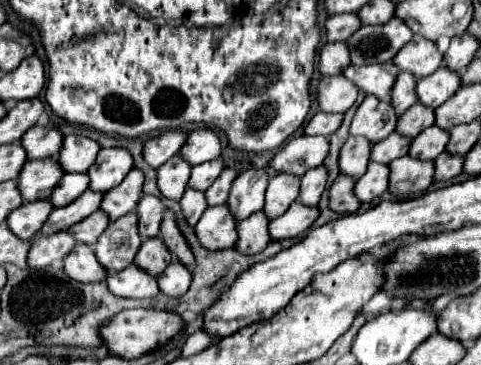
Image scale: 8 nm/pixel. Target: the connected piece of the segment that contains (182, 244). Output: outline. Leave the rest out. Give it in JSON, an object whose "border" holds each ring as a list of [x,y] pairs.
{"border":[[[166,210],[166,212],[164,212],[162,226],[160,226],[160,236],[164,238],[168,250],[170,250],[172,254],[176,254],[178,260],[180,260],[184,266],[188,266],[190,270],[196,268],[196,258],[194,258],[194,254],[192,254],[192,250],[190,250],[188,240],[184,238],[184,234],[182,234],[180,228],[178,228],[176,216],[174,216],[172,210]]]}

